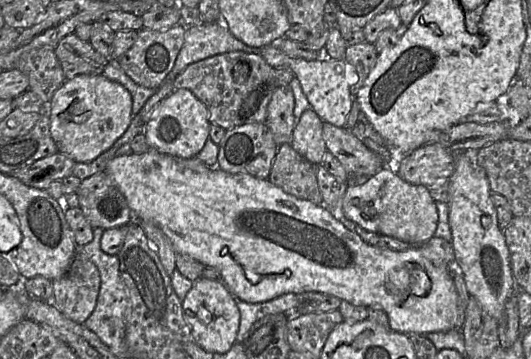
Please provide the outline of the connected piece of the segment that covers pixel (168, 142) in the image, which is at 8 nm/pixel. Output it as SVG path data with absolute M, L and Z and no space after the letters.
M177 89L164 98L153 111L151 119L144 124L143 134L150 147L161 154L181 158L193 158L203 149L209 139L209 112L207 107L188 89Z

